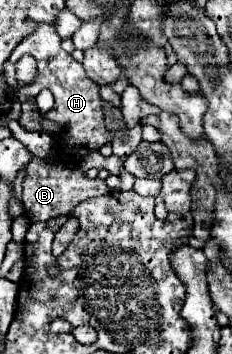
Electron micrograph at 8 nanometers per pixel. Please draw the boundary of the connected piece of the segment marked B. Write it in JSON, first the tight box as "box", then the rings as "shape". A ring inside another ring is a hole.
{"box":[22,156,110,222],"shape":[[[34,156],[26,166],[26,178],[24,178],[24,192],[22,192],[22,204],[24,214],[30,222],[46,222],[58,216],[68,216],[80,202],[110,194],[110,188],[100,178],[86,178],[86,174],[78,166],[66,166],[66,164],[50,164],[44,158]]]}

